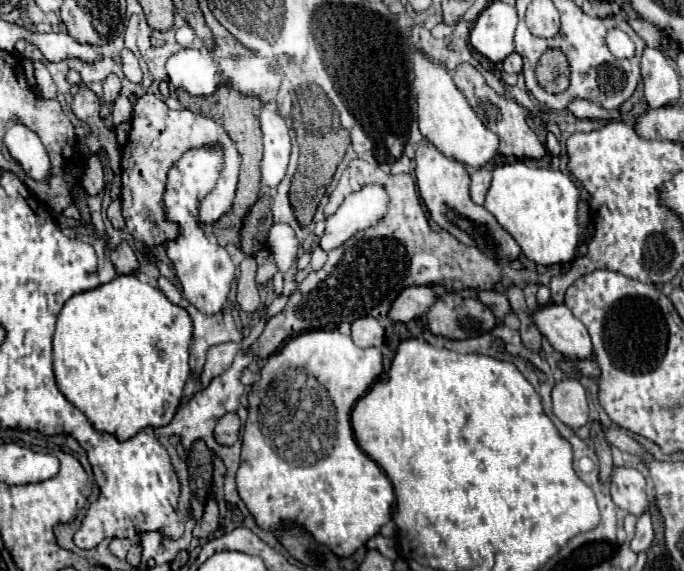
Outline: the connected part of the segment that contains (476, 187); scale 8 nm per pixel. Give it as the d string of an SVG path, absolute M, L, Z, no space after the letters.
M478 168L472 174L472 184L470 184L470 196L476 204L482 204L486 198L486 192L490 188L490 180L492 180L492 170L490 168Z

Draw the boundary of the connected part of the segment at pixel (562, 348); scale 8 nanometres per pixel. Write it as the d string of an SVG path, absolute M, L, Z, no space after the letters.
M564 304L542 306L534 314L534 324L562 356L574 360L594 360L594 348L586 326Z

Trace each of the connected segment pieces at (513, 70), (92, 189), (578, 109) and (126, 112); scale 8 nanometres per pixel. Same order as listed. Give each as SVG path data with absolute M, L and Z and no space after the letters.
M512 52L502 64L504 64L506 74L520 74L522 72L522 58L516 52Z
M92 154L86 162L84 174L82 174L82 186L86 194L98 194L104 190L104 174L102 174L102 164L98 160L98 154Z
M574 100L570 104L570 112L574 116L578 116L578 118L604 118L604 120L610 118L610 112L608 110L596 106L596 104L588 102L588 100Z
M118 96L112 106L114 106L112 108L112 130L122 122L132 120L132 104L130 104L130 100L126 96Z

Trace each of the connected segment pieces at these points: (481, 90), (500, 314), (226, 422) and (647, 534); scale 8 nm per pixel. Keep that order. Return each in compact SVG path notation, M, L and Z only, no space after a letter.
M458 64L454 74L452 74L452 78L456 82L456 88L466 96L468 104L472 106L472 110L482 118L486 128L490 128L494 134L498 134L498 138L500 138L500 152L504 156L516 156L516 158L524 160L524 158L542 158L547 153L545 145L540 144L538 136L534 134L534 130L526 122L526 110L520 104L516 104L512 98L496 94L486 84L484 76L474 66Z
M482 290L478 292L478 298L480 302L484 302L494 314L498 320L504 320L504 316L510 312L510 302L504 294L500 292L494 292L494 290Z
M224 414L216 428L214 428L214 434L216 434L216 440L224 446L232 446L236 440L238 440L238 434L240 434L240 418L238 414Z
M642 514L638 518L638 524L636 524L636 536L632 540L632 550L638 554L638 552L646 552L650 548L650 544L654 542L654 528L652 528L652 520L650 520L650 514Z

